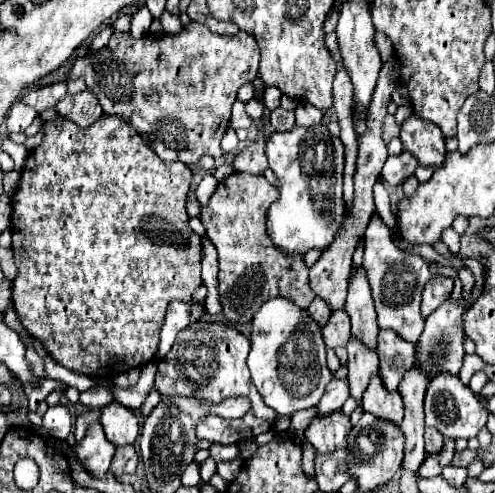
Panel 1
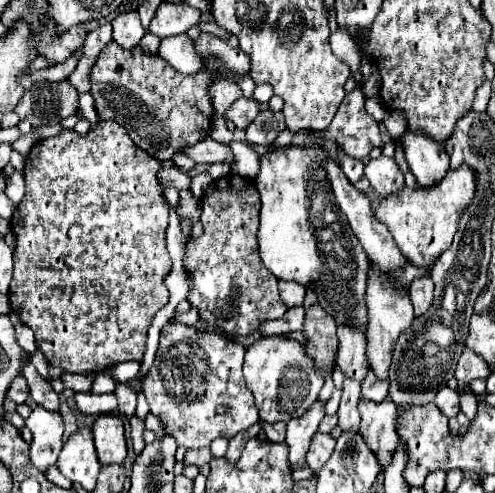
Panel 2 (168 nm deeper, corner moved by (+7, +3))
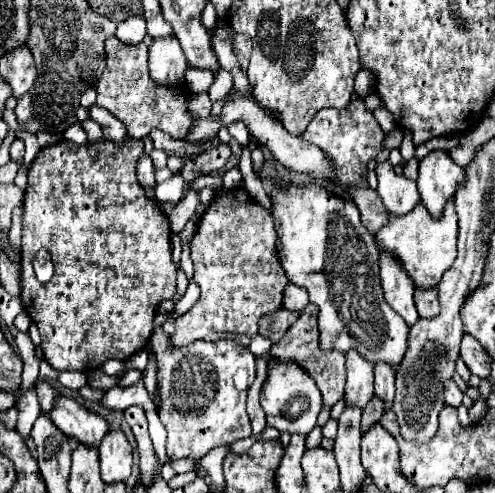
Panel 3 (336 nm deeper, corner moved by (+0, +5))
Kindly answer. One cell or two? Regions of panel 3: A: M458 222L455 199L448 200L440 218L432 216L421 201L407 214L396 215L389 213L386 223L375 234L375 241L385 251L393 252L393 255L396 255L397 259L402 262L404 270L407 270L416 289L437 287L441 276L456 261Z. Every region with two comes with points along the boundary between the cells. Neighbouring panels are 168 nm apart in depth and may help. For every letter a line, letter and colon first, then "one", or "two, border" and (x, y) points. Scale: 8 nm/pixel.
A: one

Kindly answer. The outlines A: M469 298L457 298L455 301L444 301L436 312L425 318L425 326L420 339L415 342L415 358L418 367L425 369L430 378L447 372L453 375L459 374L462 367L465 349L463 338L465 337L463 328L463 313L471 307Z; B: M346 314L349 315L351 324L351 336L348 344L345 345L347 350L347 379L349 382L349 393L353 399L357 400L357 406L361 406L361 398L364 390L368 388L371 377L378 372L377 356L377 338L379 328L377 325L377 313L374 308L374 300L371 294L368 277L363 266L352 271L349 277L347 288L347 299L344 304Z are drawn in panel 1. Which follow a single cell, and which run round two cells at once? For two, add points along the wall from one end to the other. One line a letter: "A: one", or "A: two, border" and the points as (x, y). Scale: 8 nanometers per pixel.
A: one
B: two, border (351, 336), (355, 336), (363, 343), (375, 347)

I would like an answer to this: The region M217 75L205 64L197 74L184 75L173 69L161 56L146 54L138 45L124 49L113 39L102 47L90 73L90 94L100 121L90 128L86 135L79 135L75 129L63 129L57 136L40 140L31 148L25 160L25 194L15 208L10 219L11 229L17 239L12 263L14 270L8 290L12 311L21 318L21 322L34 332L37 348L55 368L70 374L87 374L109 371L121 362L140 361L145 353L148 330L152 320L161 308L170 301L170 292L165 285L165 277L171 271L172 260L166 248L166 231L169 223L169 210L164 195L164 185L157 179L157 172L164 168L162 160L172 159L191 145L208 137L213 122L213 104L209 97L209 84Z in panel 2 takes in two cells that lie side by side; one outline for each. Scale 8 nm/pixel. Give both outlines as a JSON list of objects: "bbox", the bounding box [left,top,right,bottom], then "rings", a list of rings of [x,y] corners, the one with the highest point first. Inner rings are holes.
[{"bbox":[90,39,217,161],"rings":[[[113,39],[102,47],[90,73],[90,94],[100,120],[114,120],[127,132],[133,142],[145,153],[160,161],[172,159],[191,145],[208,137],[213,122],[213,104],[209,97],[209,84],[217,75],[205,64],[197,74],[184,75],[173,69],[161,56],[146,54],[138,45],[124,49]]]},{"bbox":[8,120,172,374],"rings":[[[100,120],[86,135],[79,135],[75,129],[63,129],[57,136],[40,140],[26,156],[24,170],[25,194],[10,219],[11,229],[17,239],[12,263],[14,270],[8,290],[12,311],[21,322],[34,332],[37,348],[55,368],[70,374],[87,374],[109,371],[121,362],[140,361],[145,353],[148,330],[152,320],[161,308],[170,301],[170,292],[165,277],[171,271],[172,260],[166,248],[166,231],[169,210],[164,195],[164,185],[157,179],[157,172],[164,168],[158,158],[145,153],[133,140],[129,132],[114,120]]]}]

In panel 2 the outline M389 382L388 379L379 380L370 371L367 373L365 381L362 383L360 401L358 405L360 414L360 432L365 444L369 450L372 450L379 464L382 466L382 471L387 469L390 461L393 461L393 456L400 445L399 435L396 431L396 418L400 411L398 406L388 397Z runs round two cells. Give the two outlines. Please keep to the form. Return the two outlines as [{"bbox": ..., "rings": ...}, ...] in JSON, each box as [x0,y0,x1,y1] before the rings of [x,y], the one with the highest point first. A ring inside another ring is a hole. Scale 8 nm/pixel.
[{"bbox":[360,371,389,403],"rings":[[[370,371],[367,373],[365,381],[362,383],[360,400],[380,403],[388,398],[389,382],[388,379],[379,380]]]},{"bbox":[358,397,401,471],"rings":[[[389,397],[380,403],[360,400],[358,409],[360,414],[358,432],[384,471],[390,461],[393,461],[398,445],[401,444],[396,431],[396,418],[400,409]]]}]

